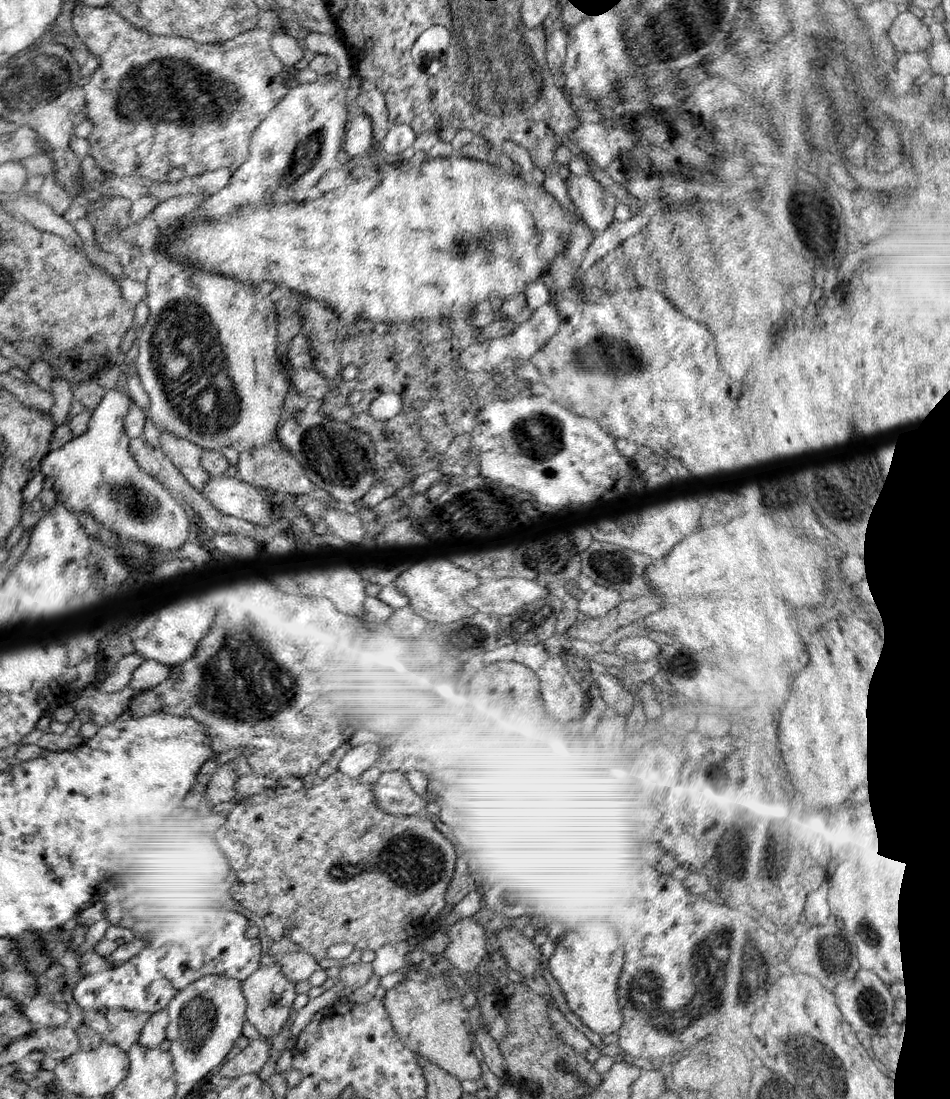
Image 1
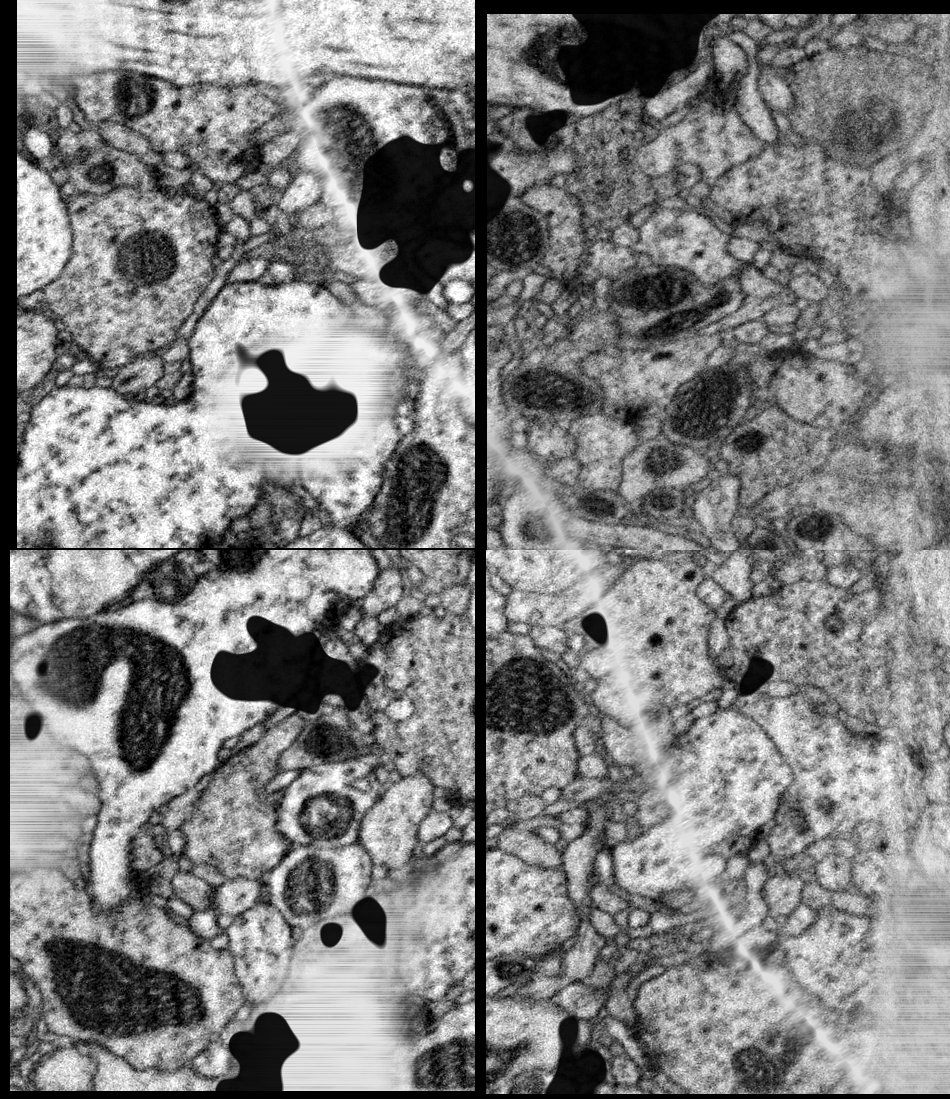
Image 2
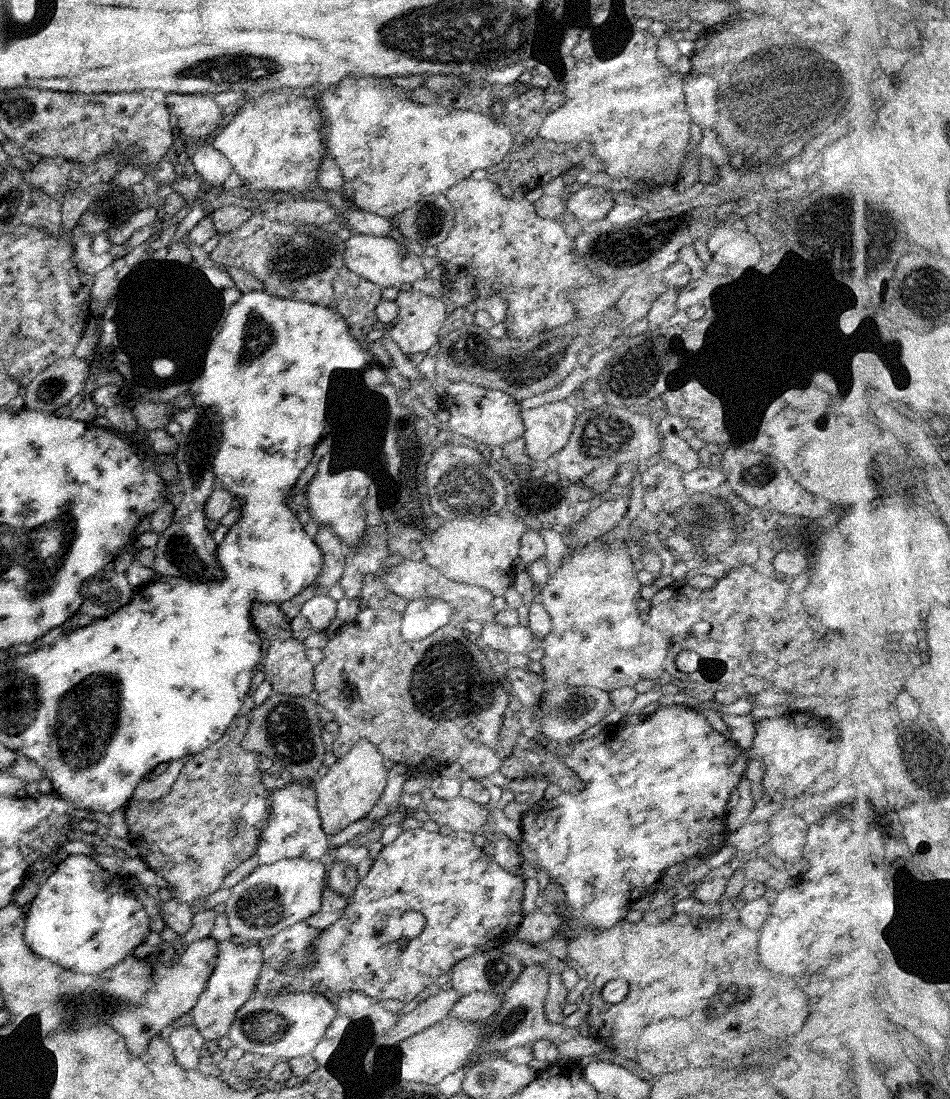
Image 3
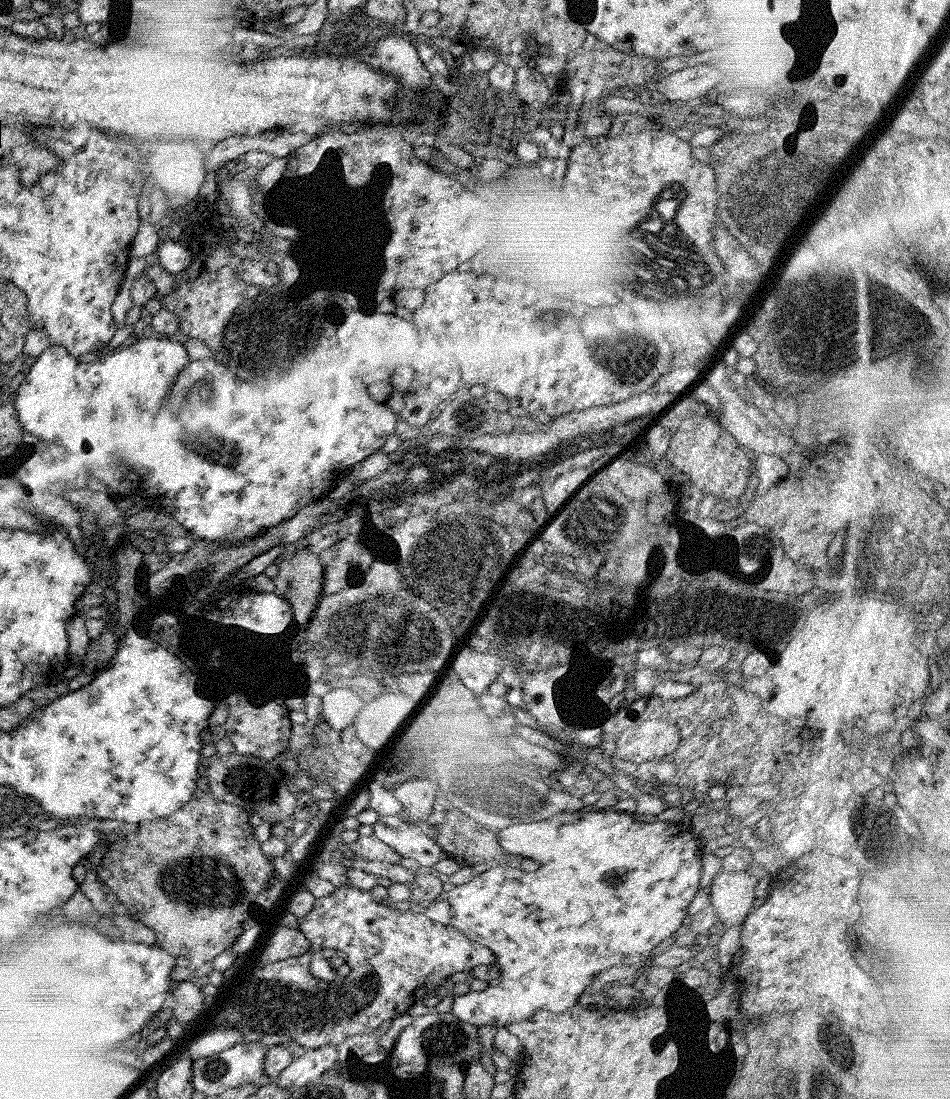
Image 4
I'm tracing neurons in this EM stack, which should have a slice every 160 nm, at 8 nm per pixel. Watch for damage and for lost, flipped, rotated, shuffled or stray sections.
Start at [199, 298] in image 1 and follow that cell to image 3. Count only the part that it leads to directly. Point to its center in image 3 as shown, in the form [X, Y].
[276, 144]

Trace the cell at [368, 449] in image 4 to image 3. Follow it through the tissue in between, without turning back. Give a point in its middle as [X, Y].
[102, 709]

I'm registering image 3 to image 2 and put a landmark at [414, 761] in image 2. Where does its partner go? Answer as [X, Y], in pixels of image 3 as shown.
[371, 754]

